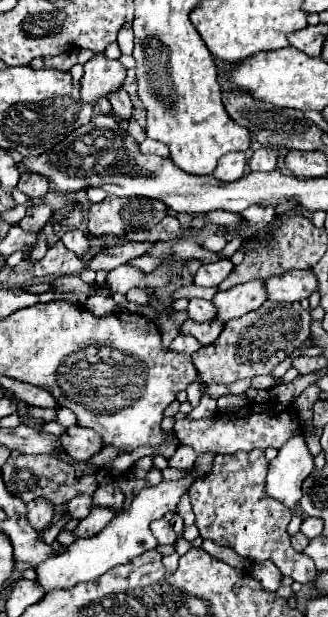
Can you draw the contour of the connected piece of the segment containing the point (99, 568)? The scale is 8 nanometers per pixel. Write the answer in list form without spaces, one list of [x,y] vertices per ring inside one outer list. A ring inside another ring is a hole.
[[[182,478],[182,480],[176,480],[176,482],[162,480],[156,486],[144,486],[136,494],[136,498],[128,506],[128,510],[118,512],[114,516],[114,520],[110,520],[100,534],[96,534],[88,540],[78,538],[72,546],[66,548],[66,552],[56,554],[56,556],[48,558],[46,562],[38,564],[38,568],[36,568],[38,584],[46,592],[52,592],[52,590],[58,590],[58,588],[70,588],[76,582],[88,582],[88,580],[100,578],[110,568],[126,564],[126,562],[134,560],[136,556],[158,548],[158,540],[150,534],[150,522],[163,517],[166,512],[176,512],[178,500],[192,486],[192,482],[194,482],[192,478]]]

